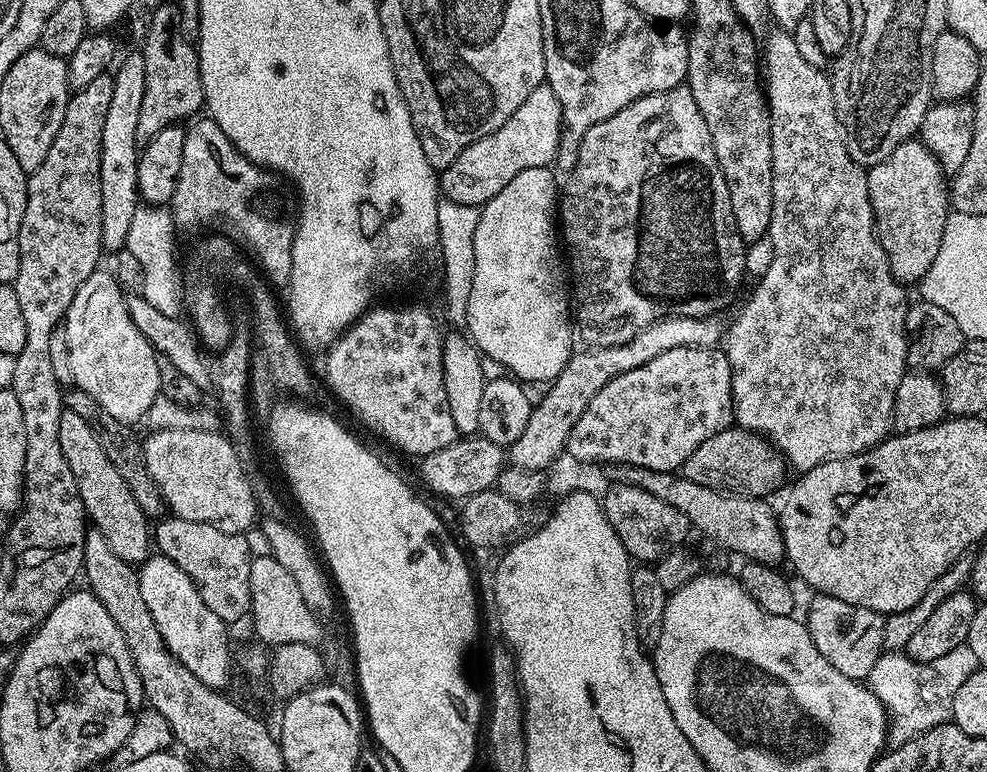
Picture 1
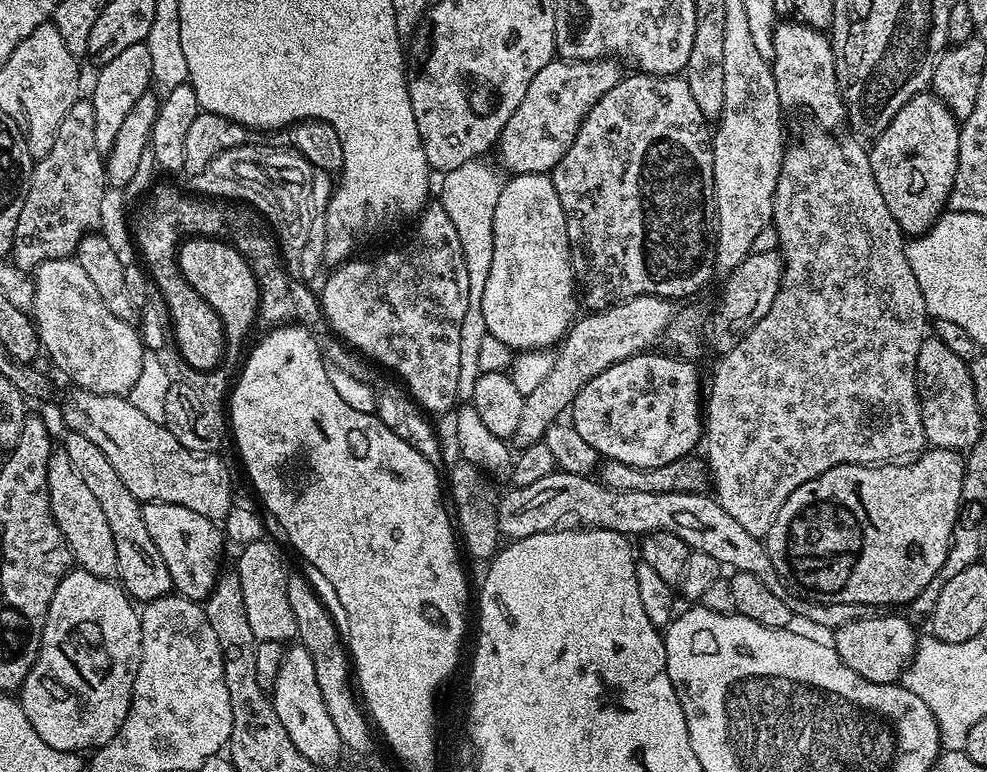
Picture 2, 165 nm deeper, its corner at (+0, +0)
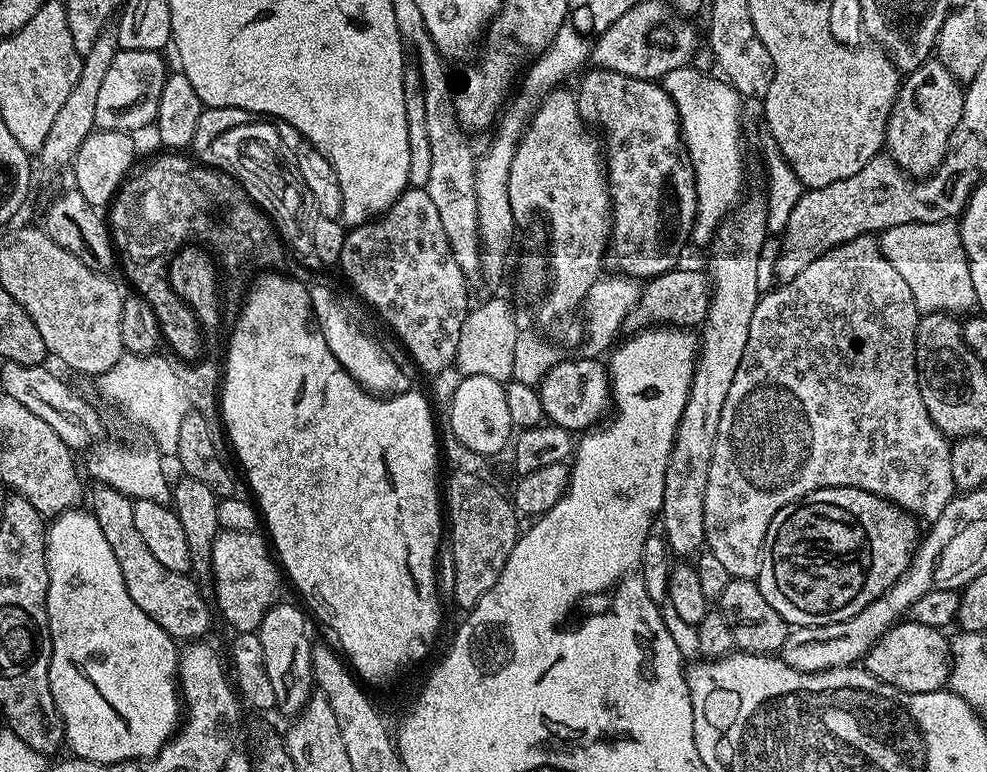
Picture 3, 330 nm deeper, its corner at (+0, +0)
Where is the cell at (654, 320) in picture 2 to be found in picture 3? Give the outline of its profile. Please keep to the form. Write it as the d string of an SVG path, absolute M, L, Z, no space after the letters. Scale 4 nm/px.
M677 266L671 272L651 277L643 285L638 302L624 320L623 327L629 333L639 332L653 326L671 326L673 328L695 329L703 325L708 314L710 299L710 281L703 271Z

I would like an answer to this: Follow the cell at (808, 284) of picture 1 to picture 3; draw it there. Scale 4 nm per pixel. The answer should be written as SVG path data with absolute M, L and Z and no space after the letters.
M872 234L859 236L850 242L831 248L826 254L822 254L822 258L810 262L810 266L806 266L806 270L802 270L802 274L798 274L798 278L794 278L794 282L780 284L776 286L773 292L765 291L761 295L760 301L754 306L754 318L750 318L750 334L746 338L746 350L742 354L742 362L738 362L738 374L734 374L734 382L730 386L730 394L726 394L726 406L722 406L722 418L718 418L718 434L714 442L714 454L710 458L710 474L706 478L706 498L704 499L704 542L707 551L712 552L714 558L719 558L722 566L726 566L728 573L735 579L755 580L760 575L760 557L764 551L766 530L770 526L774 514L778 514L778 510L782 510L782 506L793 504L795 500L801 500L806 494L810 494L814 490L822 490L823 488L857 488L858 490L866 490L870 494L882 497L883 500L897 504L905 512L919 518L921 521L924 519L925 522L936 520L938 514L942 514L942 510L946 510L946 506L952 501L953 496L957 495L958 491L951 473L952 444L949 437L943 436L938 430L938 426L934 426L934 422L926 410L926 402L922 402L922 394L920 393L920 379L916 373L916 327L921 315L922 313L916 309L914 294L910 294L910 286L903 280L902 274L898 274L898 270L894 270L894 266L890 266L890 262L882 254L879 239Z

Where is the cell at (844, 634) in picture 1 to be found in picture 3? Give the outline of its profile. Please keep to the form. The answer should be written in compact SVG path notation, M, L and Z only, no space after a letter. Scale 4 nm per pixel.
M908 618L897 622L885 636L878 638L875 646L864 655L862 667L882 684L903 692L939 692L947 685L948 674L952 671L950 640L941 629L922 626Z

